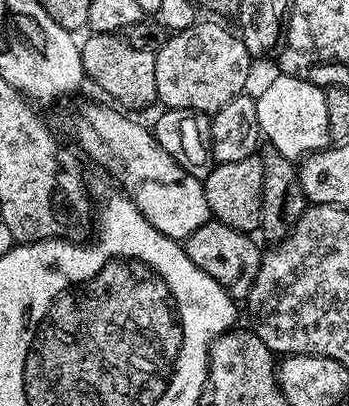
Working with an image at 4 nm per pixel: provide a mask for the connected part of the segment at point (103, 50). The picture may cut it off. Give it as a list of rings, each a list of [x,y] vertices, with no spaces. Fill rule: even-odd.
[[[91,33],[87,38],[82,38],[79,50],[86,80],[104,89],[112,97],[112,102],[120,101],[115,102],[120,106],[128,105],[131,109],[154,106],[157,101],[155,53],[139,45],[130,45],[123,37],[126,36],[119,33]]]

